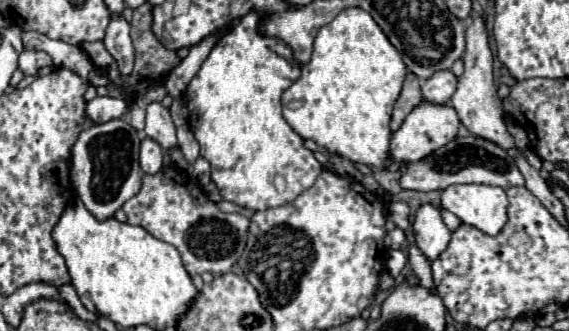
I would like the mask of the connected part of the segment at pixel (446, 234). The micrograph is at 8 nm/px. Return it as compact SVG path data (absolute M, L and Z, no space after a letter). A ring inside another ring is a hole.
M425 203L415 211L413 235L417 247L429 257L429 261L437 259L447 249L451 239L451 231L443 223L441 209L431 203Z

